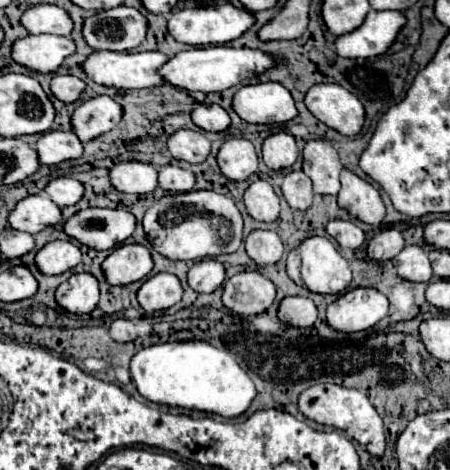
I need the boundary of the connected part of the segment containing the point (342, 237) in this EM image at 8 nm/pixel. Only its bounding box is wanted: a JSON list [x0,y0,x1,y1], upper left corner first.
[327,219,365,249]

